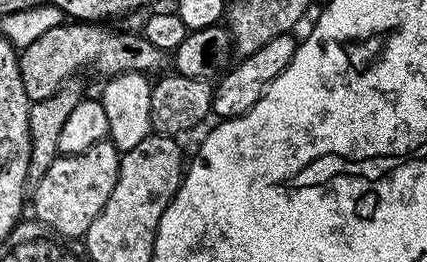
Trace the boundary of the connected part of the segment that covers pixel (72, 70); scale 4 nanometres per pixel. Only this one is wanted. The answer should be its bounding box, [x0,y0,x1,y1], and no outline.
[19,21,166,103]

